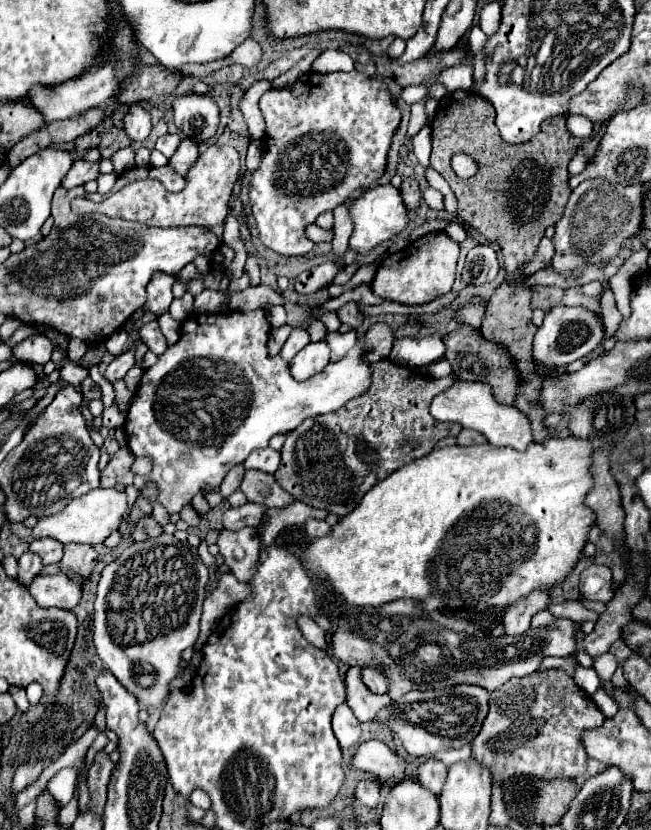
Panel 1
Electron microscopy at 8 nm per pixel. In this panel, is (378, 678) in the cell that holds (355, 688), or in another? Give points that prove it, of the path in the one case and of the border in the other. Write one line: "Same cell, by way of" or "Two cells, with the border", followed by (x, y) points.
Two cells, with the border (362, 668), (362, 678), (363, 681), (366, 683), (366, 686), (372, 692), (387, 693)

